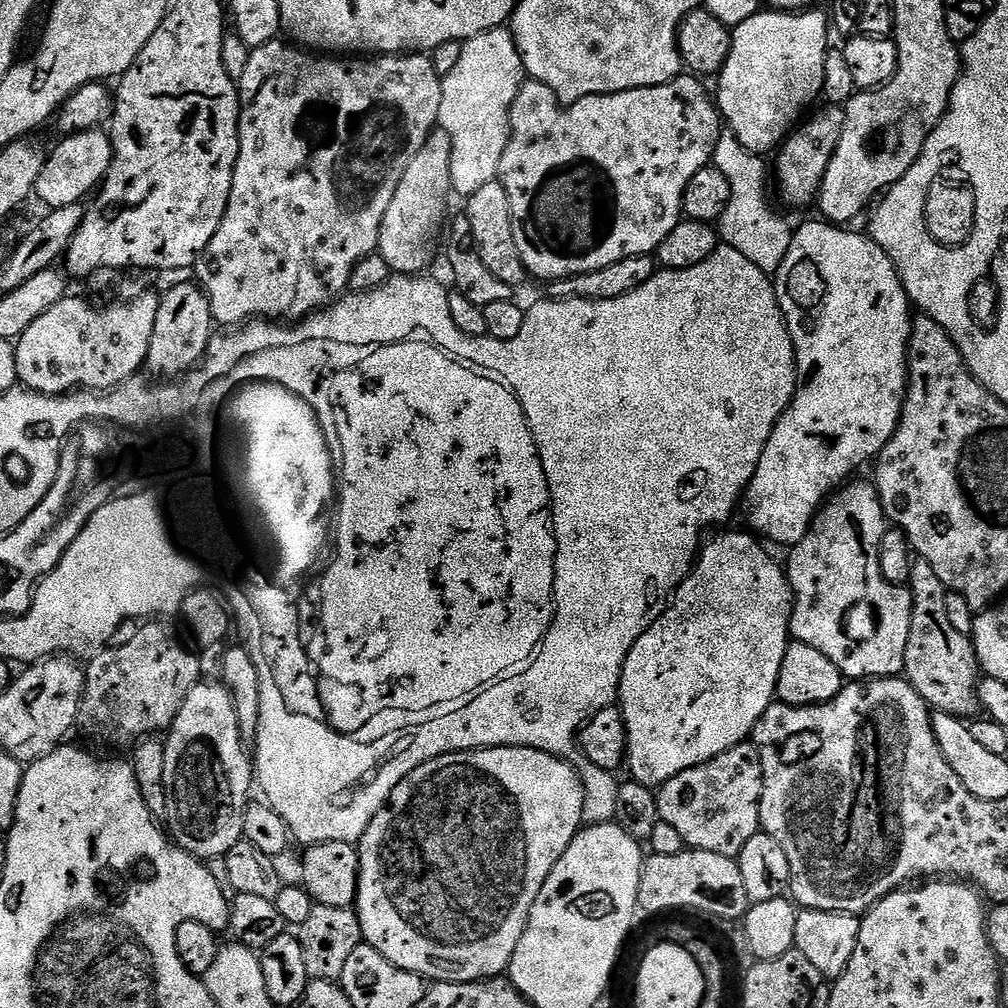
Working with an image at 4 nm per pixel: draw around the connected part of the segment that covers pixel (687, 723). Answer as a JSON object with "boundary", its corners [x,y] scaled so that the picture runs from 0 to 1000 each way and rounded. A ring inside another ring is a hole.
{"boundary":[[[739,526],[739,528],[714,528],[706,537],[699,539],[694,545],[694,551],[690,553],[689,561],[686,567],[683,568],[672,583],[669,594],[664,598],[663,603],[653,613],[653,617],[649,617],[649,621],[645,625],[641,625],[641,629],[637,629],[637,633],[633,633],[633,637],[629,637],[629,641],[625,645],[623,650],[623,656],[619,658],[619,664],[617,665],[617,673],[615,674],[615,685],[613,688],[614,693],[619,693],[617,697],[617,705],[619,708],[619,719],[623,725],[623,745],[621,747],[621,762],[624,762],[626,773],[631,774],[634,778],[640,778],[643,782],[648,784],[654,783],[656,778],[659,778],[665,772],[669,772],[673,768],[677,768],[677,764],[685,764],[688,760],[696,760],[696,756],[704,756],[704,752],[712,752],[712,748],[716,748],[720,744],[724,744],[730,738],[739,737],[745,731],[746,725],[750,723],[750,717],[756,712],[756,708],[760,708],[760,704],[770,694],[770,682],[772,681],[772,671],[778,660],[778,654],[780,653],[780,645],[784,638],[784,632],[786,629],[786,582],[782,576],[782,568],[777,563],[774,563],[770,561],[770,556],[753,540],[755,537],[751,535],[745,527]]]}

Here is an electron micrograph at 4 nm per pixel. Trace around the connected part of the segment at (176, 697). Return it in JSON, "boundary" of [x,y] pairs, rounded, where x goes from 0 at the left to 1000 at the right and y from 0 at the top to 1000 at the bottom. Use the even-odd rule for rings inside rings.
{"boundary":[[[143,617],[136,623],[139,624],[124,639],[112,638],[102,645],[96,646],[86,656],[88,659],[85,659],[77,722],[85,729],[92,730],[95,734],[104,734],[107,738],[131,740],[152,728],[159,728],[159,725],[162,727],[164,724],[170,723],[177,704],[181,704],[188,685],[192,685],[192,681],[199,678],[200,675],[197,665],[197,650],[193,646],[190,648],[175,632],[174,625],[167,620],[167,617]]]}

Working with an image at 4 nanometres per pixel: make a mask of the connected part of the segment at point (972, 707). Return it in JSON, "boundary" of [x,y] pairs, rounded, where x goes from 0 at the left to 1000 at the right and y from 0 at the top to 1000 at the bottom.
{"boundary":[[[910,555],[905,561],[905,573],[903,576],[905,584],[905,616],[903,617],[903,633],[899,633],[899,649],[897,650],[897,666],[896,670],[899,672],[902,679],[907,681],[907,685],[914,690],[918,696],[921,697],[922,703],[929,706],[938,706],[943,710],[951,710],[953,712],[964,712],[973,705],[971,682],[974,674],[972,665],[972,658],[968,656],[968,642],[964,640],[963,631],[958,629],[950,629],[950,625],[946,625],[946,621],[942,618],[942,612],[938,610],[938,584],[935,573],[931,573],[931,569],[927,569],[927,562],[923,562],[923,558],[915,555]]]}

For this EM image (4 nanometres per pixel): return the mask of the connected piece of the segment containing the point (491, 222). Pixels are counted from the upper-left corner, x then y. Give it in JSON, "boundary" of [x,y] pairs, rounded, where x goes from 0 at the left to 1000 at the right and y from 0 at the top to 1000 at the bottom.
{"boundary":[[[495,178],[482,181],[482,185],[477,185],[475,188],[470,188],[470,192],[463,195],[462,202],[464,202],[462,213],[468,229],[468,241],[472,244],[474,256],[478,256],[478,261],[497,280],[502,280],[502,284],[506,284],[509,288],[515,287],[515,282],[520,277],[525,277],[526,271],[522,260],[518,260],[518,252],[514,252],[514,240],[510,240],[510,216],[506,208],[506,192],[502,192],[502,185],[498,185]]]}

